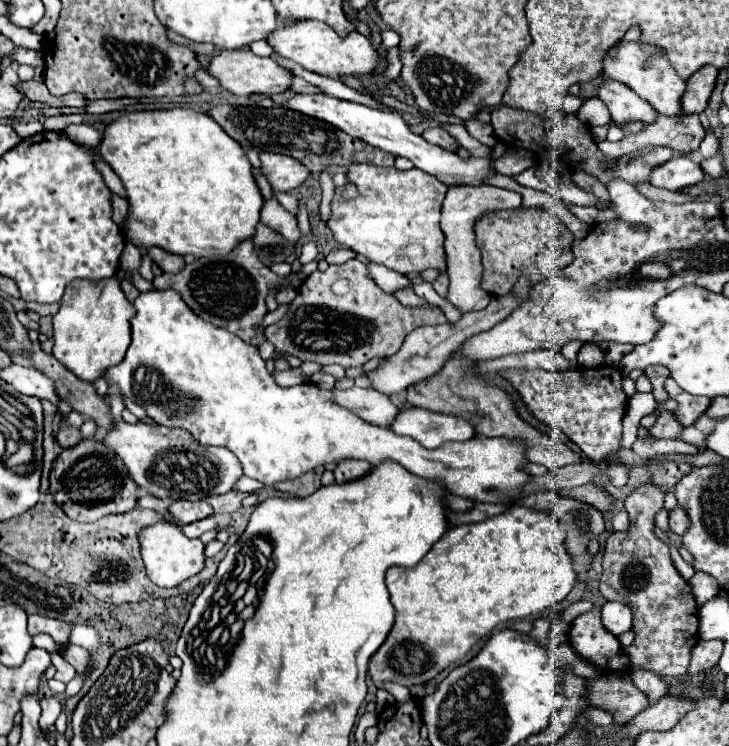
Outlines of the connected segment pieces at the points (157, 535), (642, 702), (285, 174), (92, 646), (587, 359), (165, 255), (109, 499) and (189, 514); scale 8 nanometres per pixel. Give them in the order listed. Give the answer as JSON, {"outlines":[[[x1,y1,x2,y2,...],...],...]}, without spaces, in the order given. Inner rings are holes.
{"outlines":[[[158,522,150,528,144,528,140,532,140,544,142,544,142,560,146,564,148,578,160,588,180,586,184,580,196,576,204,568,206,556,204,556,202,540,186,538,180,532,180,528,170,522]],[[604,674,590,678,586,686,586,698,592,706,612,714,614,724,630,722,650,704,648,696,632,684,628,674]],[[262,152,262,170,274,190,290,192,304,184,304,180,310,176,306,166,302,162,296,162,296,158,288,158,286,154,274,154,274,152]],[[74,624,72,626,70,642,86,648,92,656,96,656,96,650,100,648,100,636,98,636,98,632,92,626,88,626,88,624]],[[584,344,578,352,578,366,582,368,596,368,604,364,604,352,598,348,598,344]],[[152,246,148,250,150,258,164,270,164,272,178,272,184,268,184,258,182,256,176,256,176,254,170,254,166,250,160,250,156,246]],[[94,436,60,452,50,476,50,492,68,518,78,522,96,522,108,514,120,514,136,508,138,486,128,478,126,466]],[[176,500,170,506,170,514,176,516,182,524,190,524,202,518,208,518,214,514,212,506,206,500,198,500,198,502,188,502,188,500]]]}

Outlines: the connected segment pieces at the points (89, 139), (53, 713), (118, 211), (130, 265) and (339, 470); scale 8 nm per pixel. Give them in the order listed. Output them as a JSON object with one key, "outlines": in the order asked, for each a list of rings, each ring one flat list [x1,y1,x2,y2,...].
{"outlines":[[[72,124,64,130,72,140,80,142,80,144,86,144,86,146,92,146,96,148,100,144,100,132,94,130,90,124]],[[44,696,44,698,40,700,40,704,42,704,40,726,50,730,50,728,54,726,54,722,56,722,56,718,58,718,60,710,62,710,62,706,60,706,60,700,58,700,56,696]],[[114,196,112,208,114,208,114,222,122,228,124,226,124,220,126,220,126,214,128,214,128,202,124,198]],[[128,242,126,244,126,248,124,248,124,252,122,252,122,258,120,258,120,266,126,270,138,270,138,266,140,266,140,250,132,244,132,242]],[[344,460,336,466,334,474,336,474,336,482,344,484,344,482,352,482,352,480,366,476,370,470,372,470,372,466,364,460]]]}

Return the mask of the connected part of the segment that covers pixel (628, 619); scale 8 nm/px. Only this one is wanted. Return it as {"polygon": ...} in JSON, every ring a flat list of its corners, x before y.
{"polygon":[[606,602,602,606,602,624,614,636,632,630,632,610,622,602]]}

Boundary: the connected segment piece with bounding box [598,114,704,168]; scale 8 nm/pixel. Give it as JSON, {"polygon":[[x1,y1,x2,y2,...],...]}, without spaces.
{"polygon":[[690,114,690,116,658,116,656,122,650,124,650,126,644,126,644,130,624,136,620,142,604,140,604,142,598,144,598,148,604,154,604,166,612,168,622,156,638,152,644,146,668,146,668,148,672,148,676,152,676,156,686,156,686,154,696,152,702,140,704,140,704,128,702,128,696,114]]}

